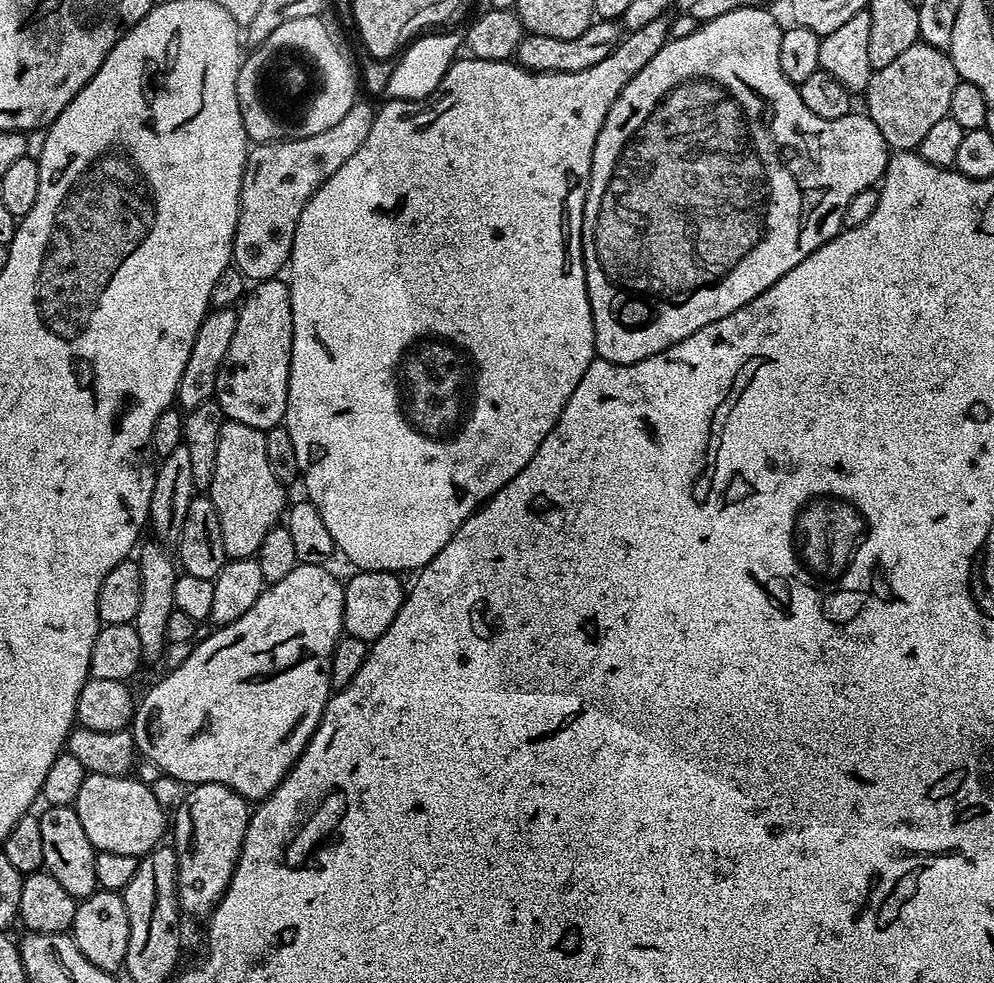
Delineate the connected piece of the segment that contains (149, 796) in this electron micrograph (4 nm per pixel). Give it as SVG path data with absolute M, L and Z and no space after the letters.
M85 775L74 807L78 822L82 822L82 830L86 830L86 838L90 838L97 852L130 854L141 858L165 839L164 808L152 792L155 791L149 785L131 775Z

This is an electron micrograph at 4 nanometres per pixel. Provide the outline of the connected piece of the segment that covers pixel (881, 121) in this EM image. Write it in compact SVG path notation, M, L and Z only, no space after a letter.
M918 42L910 46L910 50L898 54L894 62L875 69L868 83L868 88L862 93L862 100L866 107L866 115L882 130L882 138L892 150L919 149L922 137L935 126L950 110L950 98L954 95L954 86L957 82L954 62L948 57L943 48L935 48L929 44Z

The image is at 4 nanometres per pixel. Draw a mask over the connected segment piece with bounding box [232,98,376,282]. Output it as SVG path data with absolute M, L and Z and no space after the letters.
M360 98L350 106L350 110L346 110L346 115L335 126L330 126L330 130L322 130L322 134L297 140L270 140L266 144L256 144L249 151L242 174L238 226L232 243L232 264L244 275L245 281L271 280L279 277L283 268L285 271L292 254L294 230L306 202L322 181L330 178L330 174L334 174L334 170L338 170L338 166L342 166L342 162L346 162L346 158L350 158L350 154L354 154L362 142L366 142L366 134L370 134L375 117L373 105L368 105L364 98Z

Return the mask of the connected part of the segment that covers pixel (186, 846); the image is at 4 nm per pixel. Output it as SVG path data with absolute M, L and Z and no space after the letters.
M198 784L187 789L188 797L180 804L176 812L176 825L171 825L170 836L176 839L174 849L177 856L177 898L179 910L185 917L201 916L207 918L212 915L216 904L224 897L230 878L236 869L240 857L240 847L246 838L248 818L250 815L249 801L239 796L233 788L225 784Z

